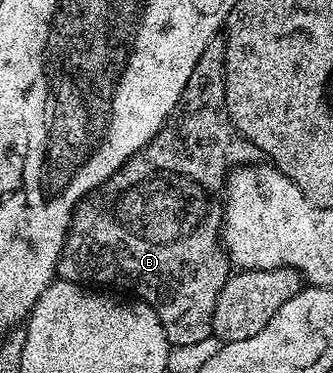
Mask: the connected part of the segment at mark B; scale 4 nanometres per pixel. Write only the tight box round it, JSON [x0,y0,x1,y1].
[56,37,258,347]

